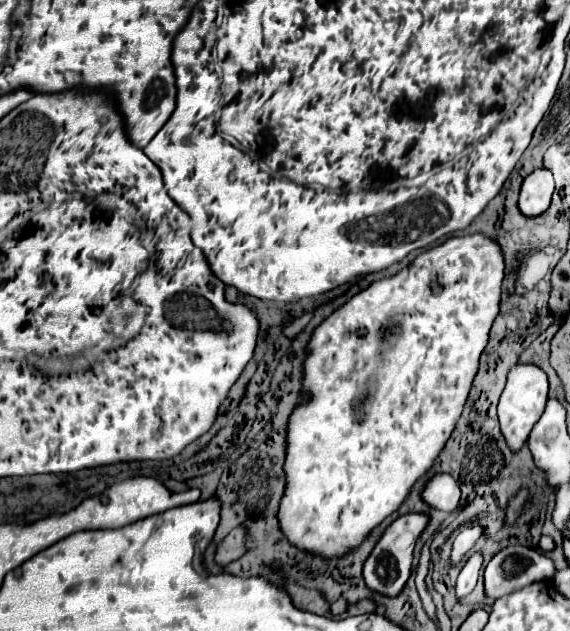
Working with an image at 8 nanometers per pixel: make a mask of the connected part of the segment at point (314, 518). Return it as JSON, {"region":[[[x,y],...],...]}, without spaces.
{"region":[[[472,234],[462,238],[450,238],[442,246],[436,246],[420,254],[408,268],[402,268],[398,274],[370,284],[366,290],[352,296],[340,310],[330,314],[316,330],[308,344],[308,358],[304,362],[304,388],[310,392],[312,400],[296,408],[290,416],[288,428],[288,450],[286,450],[286,496],[282,498],[280,522],[282,532],[290,536],[290,542],[308,552],[320,552],[322,556],[340,556],[342,552],[358,546],[374,526],[378,526],[386,516],[390,516],[406,498],[412,484],[426,474],[432,462],[438,458],[446,440],[450,438],[456,420],[466,402],[472,378],[478,370],[478,358],[488,342],[490,326],[498,314],[500,302],[500,284],[504,278],[502,252],[498,244],[488,240],[484,234]]]}

